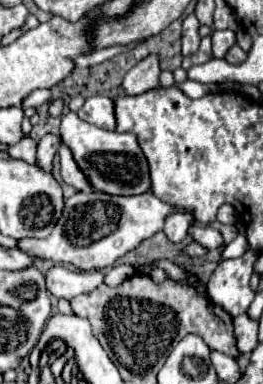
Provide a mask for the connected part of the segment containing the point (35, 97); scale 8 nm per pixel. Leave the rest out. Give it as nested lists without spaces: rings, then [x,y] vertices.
[[[35,89],[31,91],[23,101],[21,101],[21,109],[27,109],[27,107],[39,107],[43,103],[51,101],[51,91],[49,89]]]

